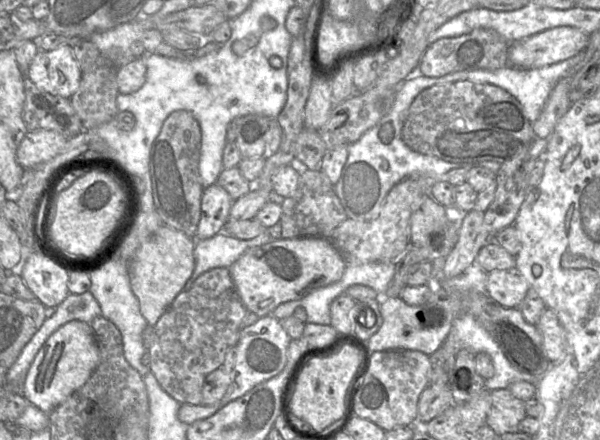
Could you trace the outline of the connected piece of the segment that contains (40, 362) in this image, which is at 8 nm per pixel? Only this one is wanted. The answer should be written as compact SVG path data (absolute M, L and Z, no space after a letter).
M72 320L45 341L31 364L22 387L22 396L50 414L91 377L100 361L100 353L89 323Z

